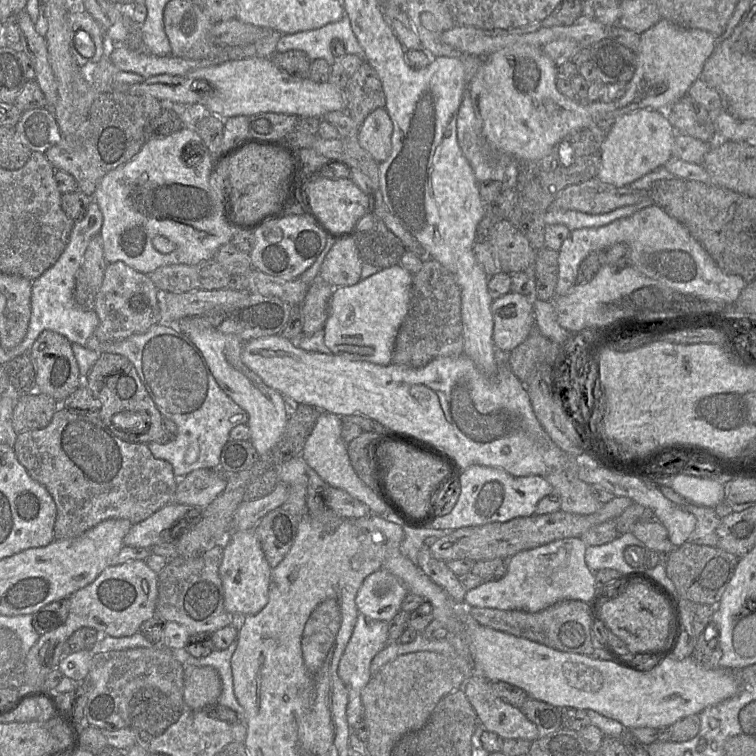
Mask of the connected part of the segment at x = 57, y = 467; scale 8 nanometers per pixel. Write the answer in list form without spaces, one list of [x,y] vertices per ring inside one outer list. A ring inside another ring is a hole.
[[[62,403],[46,427],[18,434],[13,449],[29,476],[43,485],[55,502],[55,540],[79,536],[107,519],[139,523],[162,507],[174,503],[180,480],[174,475],[172,465],[166,460],[156,459],[147,444],[125,442],[116,437],[99,416],[70,413]]]

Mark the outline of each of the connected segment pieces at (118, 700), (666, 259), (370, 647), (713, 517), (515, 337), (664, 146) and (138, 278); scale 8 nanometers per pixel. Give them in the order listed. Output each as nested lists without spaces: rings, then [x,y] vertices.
[[[163,645],[99,652],[91,659],[87,679],[85,725],[108,730],[130,727],[129,701],[138,688],[146,685],[160,689],[180,707],[181,713],[186,709],[183,699],[184,666],[173,655],[172,649]]]
[[[652,204],[605,226],[570,232],[558,250],[555,297],[565,295],[577,284],[579,265],[590,253],[604,251],[616,243],[625,243],[630,247],[629,265],[684,294],[733,305],[747,284],[742,277],[723,272],[686,226],[660,206]]]
[[[359,613],[351,637],[338,665],[338,675],[348,690],[347,721],[351,731],[365,719],[361,692],[371,679],[370,665],[374,656],[389,642],[388,622],[374,620]]]
[[[689,502],[678,506],[682,510],[694,515],[696,518],[695,528],[687,538],[686,542],[716,546],[716,528],[718,527],[721,518],[715,513],[714,507],[699,506]]]
[[[509,292],[491,304],[492,339],[500,354],[509,354],[534,329],[532,300],[525,295]]]
[[[640,109],[617,118],[602,144],[601,167],[597,179],[615,186],[633,181],[662,167],[673,156],[676,131],[665,111]]]
[[[123,262],[108,264],[102,285],[94,298],[93,310],[99,318],[94,332],[101,342],[115,342],[134,334],[142,334],[159,322],[158,289],[149,276]]]

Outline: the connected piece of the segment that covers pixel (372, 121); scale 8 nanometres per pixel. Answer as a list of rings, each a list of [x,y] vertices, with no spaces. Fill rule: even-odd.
[[[378,108],[359,127],[358,143],[377,163],[381,163],[390,154],[392,132],[393,124],[387,111]]]

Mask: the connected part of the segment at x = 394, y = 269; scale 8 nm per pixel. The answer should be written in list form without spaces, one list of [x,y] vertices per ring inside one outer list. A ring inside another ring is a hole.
[[[396,265],[382,269],[355,285],[335,288],[323,326],[324,343],[331,353],[349,360],[382,366],[390,364],[398,330],[409,308],[412,276]]]

